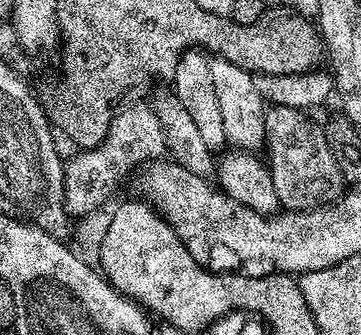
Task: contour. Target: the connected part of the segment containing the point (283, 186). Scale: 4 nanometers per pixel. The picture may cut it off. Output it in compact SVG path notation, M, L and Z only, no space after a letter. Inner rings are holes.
M271 105L265 115L265 142L266 152L269 151L267 166L273 179L273 187L277 190L280 206L287 211L306 211L318 209L332 201L339 200L345 192L345 178L339 170L337 159L333 159L333 151L329 151L329 143L326 142L323 125L315 123L304 110L291 107Z

